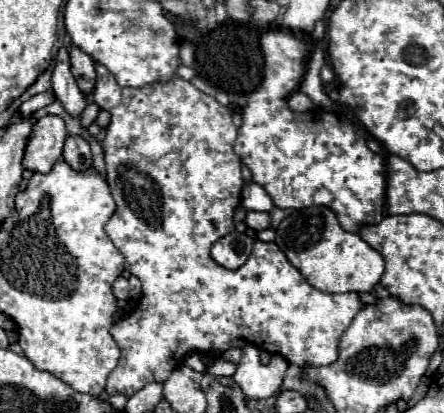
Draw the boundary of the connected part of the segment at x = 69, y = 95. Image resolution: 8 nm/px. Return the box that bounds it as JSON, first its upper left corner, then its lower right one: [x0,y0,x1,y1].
[52,49,88,117]

